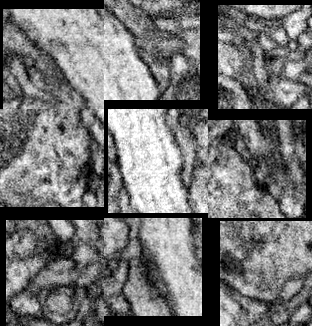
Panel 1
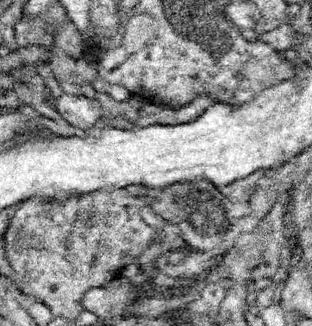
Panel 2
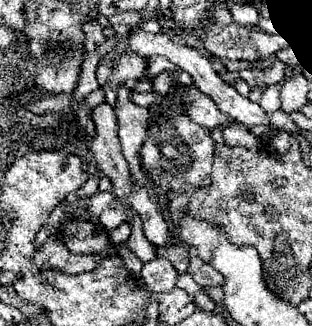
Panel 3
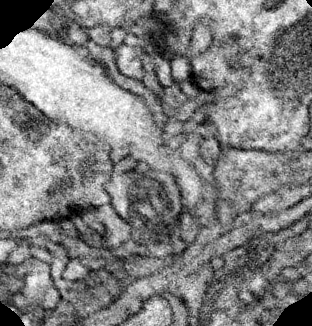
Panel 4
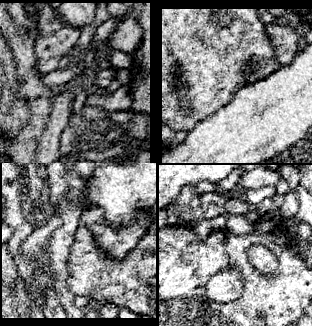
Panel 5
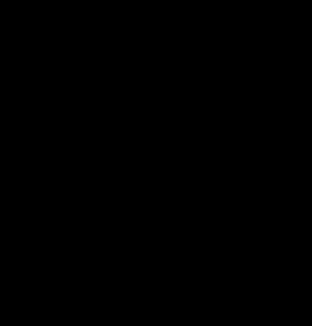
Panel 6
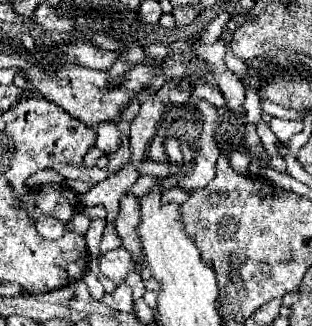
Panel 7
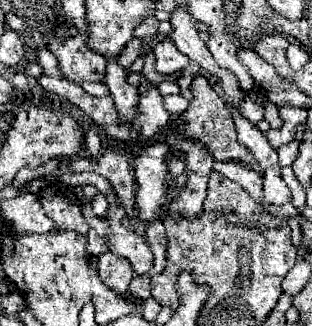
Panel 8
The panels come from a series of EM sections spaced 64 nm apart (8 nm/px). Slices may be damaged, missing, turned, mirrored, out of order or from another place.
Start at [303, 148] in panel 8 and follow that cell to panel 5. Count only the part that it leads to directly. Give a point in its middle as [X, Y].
[81, 12]

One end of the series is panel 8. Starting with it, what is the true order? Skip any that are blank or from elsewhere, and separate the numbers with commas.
8, 3, 7, 4, 5, 2, 1

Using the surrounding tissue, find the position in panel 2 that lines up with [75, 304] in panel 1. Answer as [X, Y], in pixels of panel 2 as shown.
[32, 47]

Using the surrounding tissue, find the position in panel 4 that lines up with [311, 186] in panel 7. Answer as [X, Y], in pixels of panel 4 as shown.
[19, 239]

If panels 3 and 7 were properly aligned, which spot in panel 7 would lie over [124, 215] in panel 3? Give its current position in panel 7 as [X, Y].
[106, 198]

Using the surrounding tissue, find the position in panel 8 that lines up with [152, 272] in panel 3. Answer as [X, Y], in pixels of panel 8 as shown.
[109, 262]

